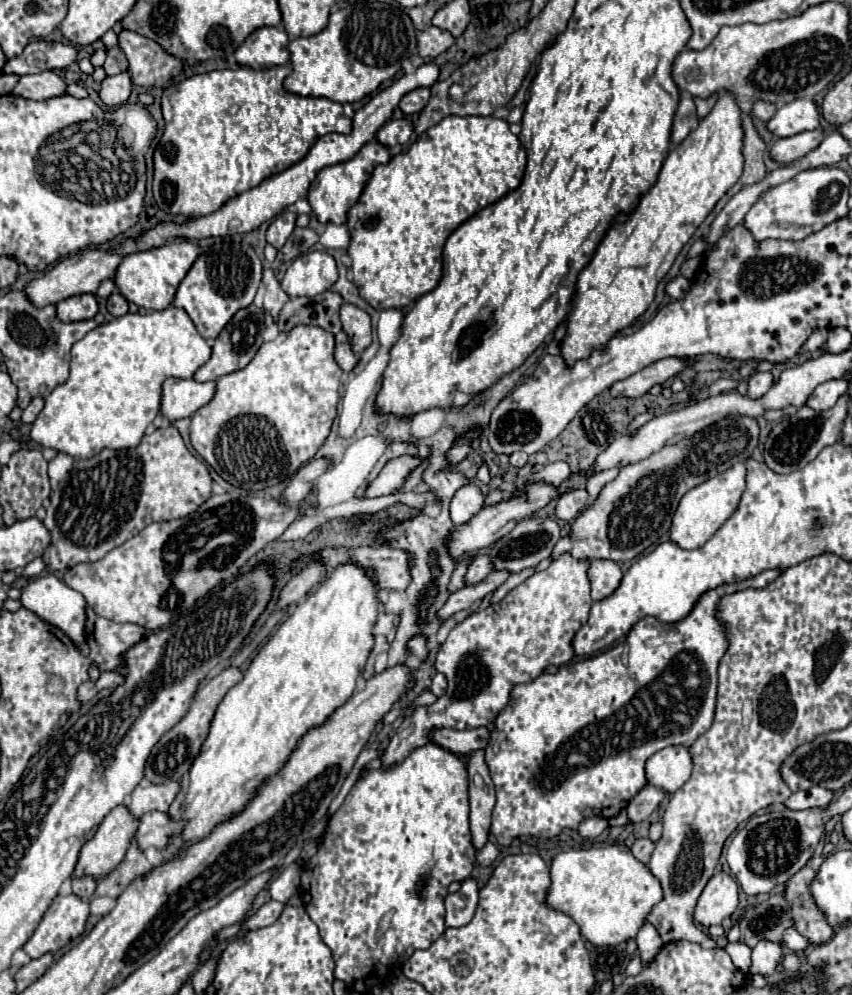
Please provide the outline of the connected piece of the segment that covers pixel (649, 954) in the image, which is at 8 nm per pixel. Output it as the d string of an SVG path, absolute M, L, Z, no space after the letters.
M646 922L635 937L636 944L638 944L638 952L642 956L642 962L646 964L648 960L652 960L660 948L664 946L662 938L658 936L658 930L652 926L649 922Z

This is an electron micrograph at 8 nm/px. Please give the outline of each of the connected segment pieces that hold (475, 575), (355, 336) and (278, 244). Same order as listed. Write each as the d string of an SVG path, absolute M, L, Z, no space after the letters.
M488 554L476 556L474 562L472 562L470 568L468 568L466 584L470 586L470 584L476 584L476 582L482 582L490 572L492 572L492 568L490 568L490 556L488 556Z
M344 304L340 308L340 318L342 318L342 330L348 334L354 354L360 354L372 342L370 316L364 310L356 308L354 304Z
M284 210L282 214L278 214L278 216L270 222L270 226L268 226L268 230L266 230L266 240L268 240L268 244L272 244L274 248L282 248L284 242L288 240L288 236L290 236L292 230L294 230L294 222L296 222L296 214L294 214L294 212Z

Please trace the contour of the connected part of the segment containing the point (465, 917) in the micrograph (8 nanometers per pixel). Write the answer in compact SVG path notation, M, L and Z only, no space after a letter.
M468 878L464 880L462 888L454 894L446 896L446 926L460 928L466 926L478 906L478 884Z

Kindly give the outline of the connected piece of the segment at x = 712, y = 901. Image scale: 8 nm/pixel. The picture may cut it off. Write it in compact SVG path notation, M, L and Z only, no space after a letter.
M714 872L714 876L708 880L706 888L698 898L694 920L708 928L712 924L720 924L736 908L738 908L738 884L730 874Z

